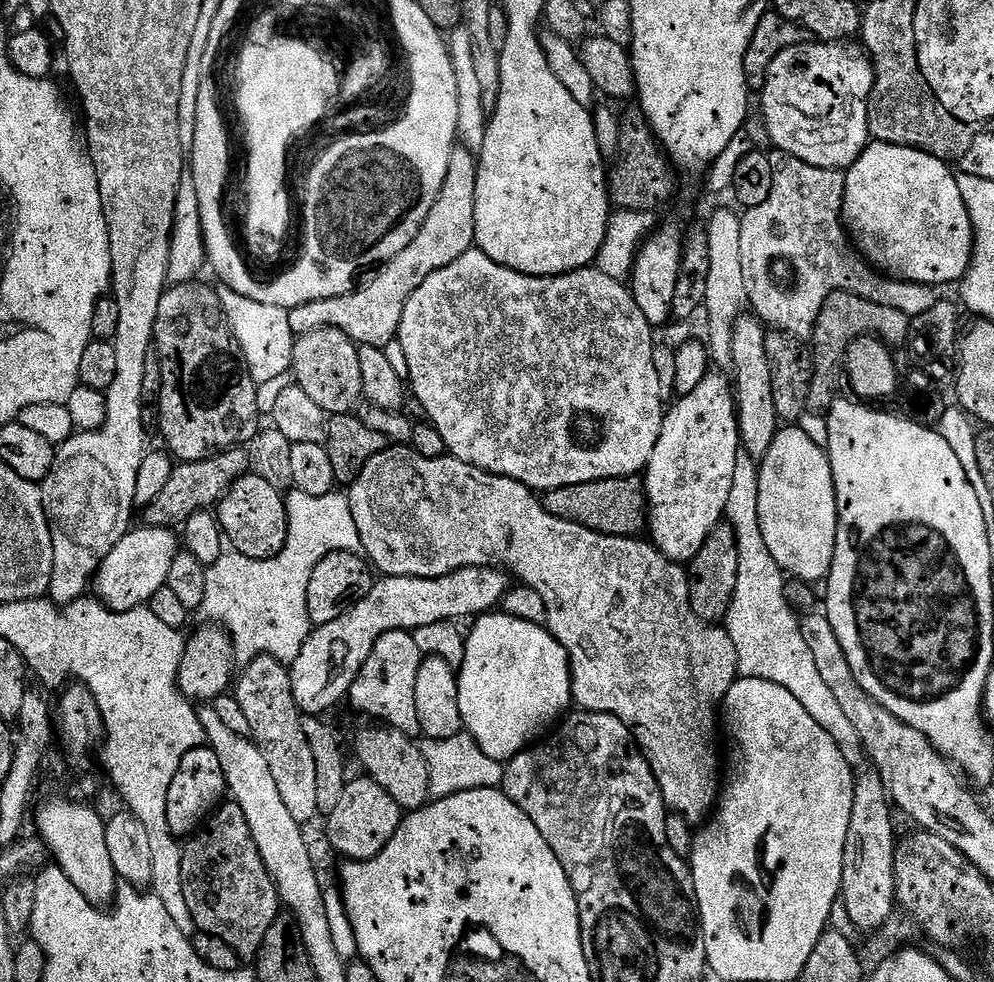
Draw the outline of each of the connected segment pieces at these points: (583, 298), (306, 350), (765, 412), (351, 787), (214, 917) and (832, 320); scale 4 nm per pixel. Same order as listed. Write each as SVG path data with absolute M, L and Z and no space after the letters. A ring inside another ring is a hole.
M473 250L462 254L462 258L450 262L450 266L442 266L442 270L430 274L430 278L426 278L426 282L422 282L422 286L418 286L418 290L414 290L410 302L406 302L406 310L402 314L398 338L402 342L402 350L406 350L406 362L410 366L410 374L406 377L406 380L410 385L411 395L414 400L417 400L424 407L424 412L428 415L425 417L436 427L438 434L442 434L442 442L446 442L448 452L455 456L457 460L466 462L475 468L486 470L490 474L514 478L533 490L547 490L558 486L574 486L582 482L605 480L606 478L634 476L643 473L647 469L650 458L654 454L654 446L658 446L658 434L662 430L662 422L666 415L666 403L664 404L666 396L665 393L660 391L658 370L654 370L654 350L657 345L652 341L652 332L654 332L654 326L650 322L646 322L646 314L642 314L642 310L638 310L638 302L634 302L631 287L625 281L618 280L610 274L602 274L602 270L598 270L594 266L580 268L576 272L567 272L564 276L527 276L494 262L482 251Z
M319 328L296 338L292 355L295 385L306 392L307 397L321 410L332 416L342 416L353 411L364 395L362 366L358 363L360 349L356 341L337 328Z
M745 314L736 319L732 335L732 367L734 391L736 394L736 420L740 423L740 440L743 451L748 452L757 462L763 460L770 450L782 421L774 410L774 378L770 358L766 358L766 325L759 316Z
M367 776L355 777L344 787L337 809L326 818L328 840L334 851L345 856L345 861L372 860L394 838L401 819L402 809L384 787Z
M235 802L221 803L203 827L183 845L183 849L182 894L186 894L186 906L190 906L190 918L194 918L197 929L206 934L214 934L214 938L222 938L222 942L226 942L226 946L230 946L230 950L234 950L241 961L255 961L260 953L262 938L266 938L266 930L270 930L276 917L281 915L282 903L279 890L251 837L250 825L242 814L242 806Z
M835 292L826 298L820 311L818 322L810 337L810 355L813 360L810 395L807 398L811 413L827 413L833 402L839 397L841 384L846 376L845 363L847 350L852 341L860 336L876 335L888 346L898 350L908 340L913 321L902 310L890 310L890 306L879 306L852 292Z

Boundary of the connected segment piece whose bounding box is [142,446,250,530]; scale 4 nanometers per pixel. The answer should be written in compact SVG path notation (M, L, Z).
M237 446L237 447L228 449L227 452L221 452L215 456L210 456L206 460L189 460L187 462L177 463L175 467L173 467L172 469L172 477L170 478L170 482L166 482L166 490L162 490L162 494L158 494L158 498L154 498L154 502L150 502L150 506L146 509L143 509L143 512L142 512L142 516L144 516L143 523L147 525L147 527L149 528L170 528L170 529L176 530L176 529L179 529L185 522L187 522L188 519L190 519L190 517L194 515L194 513L199 512L201 510L208 510L208 509L211 509L213 506L219 505L222 497L224 497L227 494L228 487L230 487L231 484L233 484L234 481L237 480L238 478L242 478L243 476L249 475L250 468L248 468L248 458L250 462L250 456L249 456L249 453L247 456L247 454L244 452L247 452L247 451L245 451L243 447Z

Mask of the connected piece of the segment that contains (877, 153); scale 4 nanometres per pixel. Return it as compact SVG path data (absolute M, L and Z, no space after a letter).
M883 142L869 143L862 155L847 169L844 177L844 216L846 217L846 231L855 247L866 257L869 264L881 273L897 280L909 280L915 284L952 284L963 281L972 265L972 251L974 250L974 230L970 222L970 214L966 210L966 202L962 202L962 190L958 190L956 172L945 161L926 154L917 148L907 148L901 144L885 144Z

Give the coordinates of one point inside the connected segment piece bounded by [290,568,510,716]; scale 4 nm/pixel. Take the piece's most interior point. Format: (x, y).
(332, 657)

